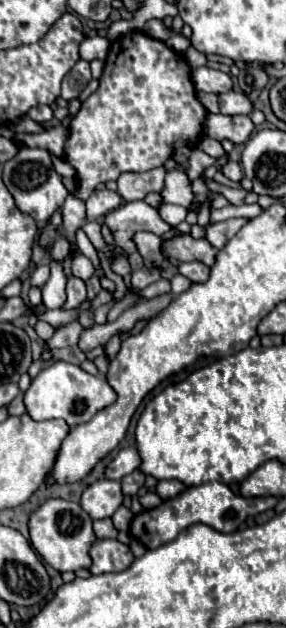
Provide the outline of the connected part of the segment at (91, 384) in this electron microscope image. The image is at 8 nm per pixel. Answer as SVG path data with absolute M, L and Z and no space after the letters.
M54 361L46 369L42 369L30 383L30 387L22 393L26 413L34 421L46 421L46 419L64 419L70 427L76 427L80 423L88 423L100 409L112 405L116 401L114 389L108 385L104 377L94 377L86 373L82 367Z

